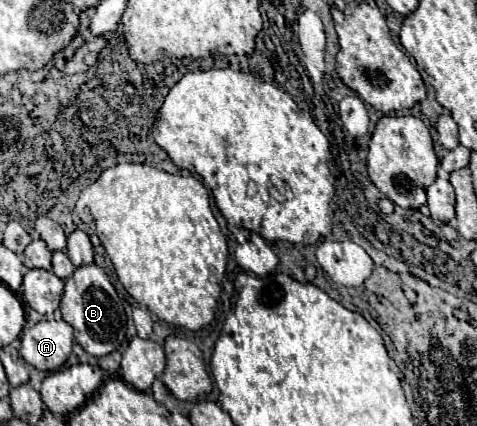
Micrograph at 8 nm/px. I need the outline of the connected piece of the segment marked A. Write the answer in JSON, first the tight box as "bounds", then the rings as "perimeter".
{"bounds":[19,309,73,371],"perimeter":[[[60,309],[43,317],[35,327],[23,331],[19,353],[39,371],[57,371],[71,353],[73,327],[63,321]]]}

